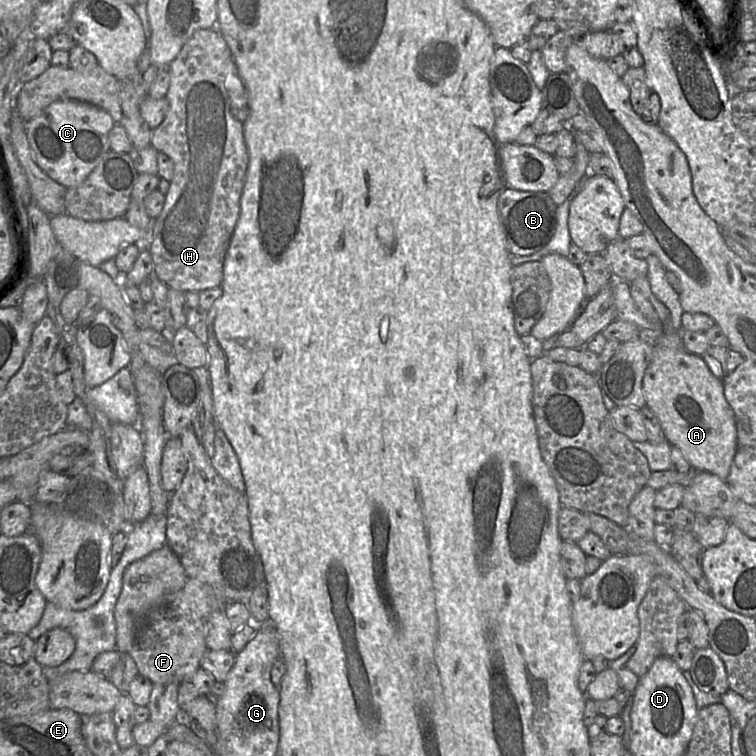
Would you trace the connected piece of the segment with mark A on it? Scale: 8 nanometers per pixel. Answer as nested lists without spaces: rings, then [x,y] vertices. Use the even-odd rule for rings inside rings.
[[[652,342],[653,358],[647,367],[642,387],[646,406],[658,418],[666,440],[682,452],[692,469],[709,472],[726,480],[737,448],[737,428],[734,412],[724,396],[722,380],[715,377],[701,355],[686,349],[673,349],[659,342]]]

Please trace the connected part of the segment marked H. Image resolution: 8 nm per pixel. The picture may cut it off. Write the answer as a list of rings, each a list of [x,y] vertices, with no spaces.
[[[216,28],[200,29],[183,45],[175,59],[168,65],[167,71],[170,75],[170,84],[165,98],[168,101],[168,112],[162,123],[152,130],[151,145],[157,151],[169,156],[174,164],[174,175],[170,182],[168,193],[165,196],[164,207],[153,221],[153,231],[151,239],[146,240],[142,246],[148,249],[154,263],[154,275],[158,277],[169,288],[181,292],[199,292],[206,289],[221,287],[223,279],[224,258],[229,247],[230,239],[236,226],[240,214],[240,198],[246,179],[246,172],[249,164],[249,154],[244,140],[243,123],[237,121],[231,114],[230,100],[226,90],[226,76],[228,74],[238,74],[230,48],[222,35]]]

